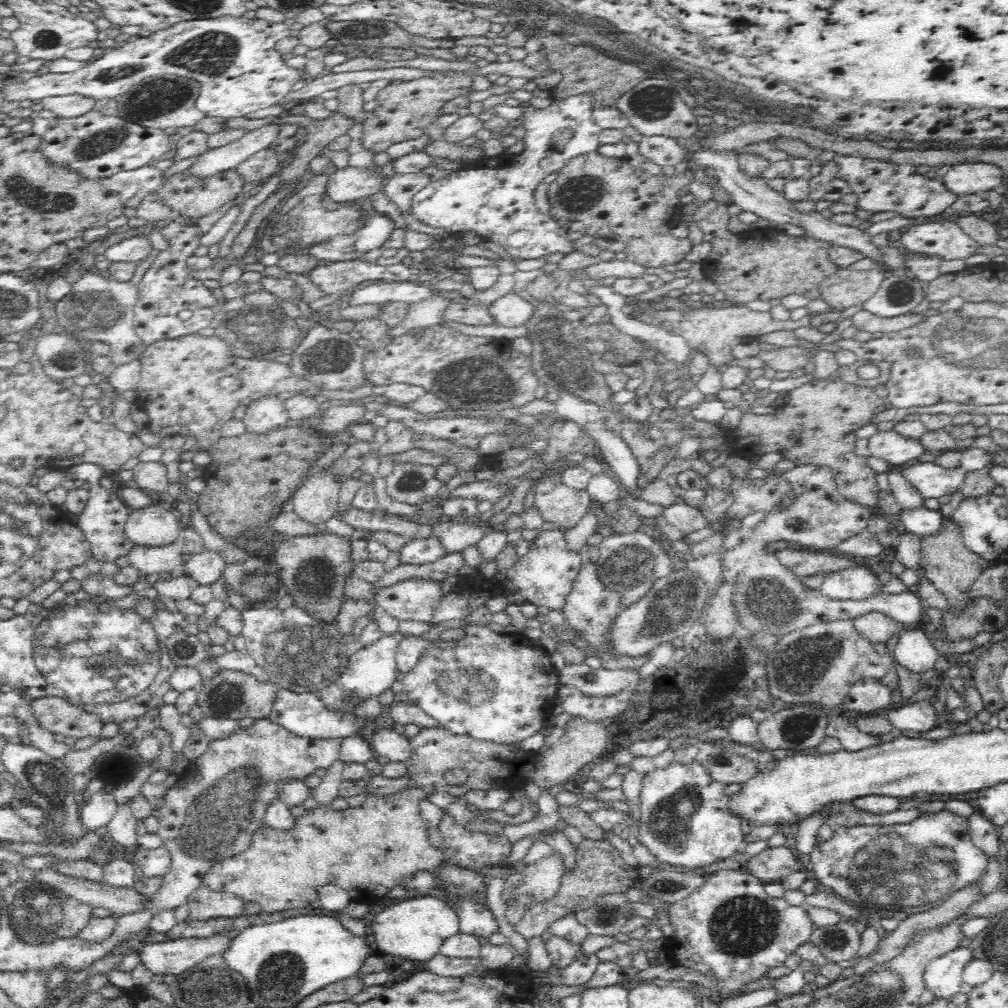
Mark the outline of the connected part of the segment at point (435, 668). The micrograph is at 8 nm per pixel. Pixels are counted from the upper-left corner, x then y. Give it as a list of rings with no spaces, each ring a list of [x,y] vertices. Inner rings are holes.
[[[466,625],[465,636],[452,642],[452,647],[438,650],[430,645],[425,648],[418,662],[401,680],[408,702],[420,707],[425,714],[434,717],[443,729],[474,740],[496,744],[516,745],[542,732],[542,724],[552,716],[556,706],[556,692],[560,686],[557,670],[546,649],[522,644],[518,636],[504,635],[504,630],[482,625]]]

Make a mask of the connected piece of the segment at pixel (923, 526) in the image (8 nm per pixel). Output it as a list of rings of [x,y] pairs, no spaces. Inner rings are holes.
[[[904,508],[900,510],[900,520],[902,521],[904,532],[914,534],[920,538],[929,535],[938,535],[944,530],[946,518],[940,510],[930,510],[922,508]]]

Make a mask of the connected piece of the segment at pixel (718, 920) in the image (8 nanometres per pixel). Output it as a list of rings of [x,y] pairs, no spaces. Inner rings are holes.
[[[720,870],[713,875],[708,876],[706,882],[700,885],[694,892],[691,892],[686,898],[679,901],[669,903],[667,911],[663,915],[668,916],[670,924],[674,927],[675,933],[672,937],[672,954],[674,960],[679,967],[686,967],[688,970],[699,972],[699,974],[708,974],[712,978],[716,978],[720,982],[720,998],[728,998],[728,996],[735,996],[750,982],[760,980],[762,976],[767,976],[769,971],[773,968],[781,967],[784,961],[790,954],[796,952],[800,944],[809,940],[812,930],[814,930],[813,922],[810,920],[807,911],[803,906],[790,905],[784,897],[773,898],[764,891],[765,884],[755,878],[752,874],[740,872],[740,870]]]

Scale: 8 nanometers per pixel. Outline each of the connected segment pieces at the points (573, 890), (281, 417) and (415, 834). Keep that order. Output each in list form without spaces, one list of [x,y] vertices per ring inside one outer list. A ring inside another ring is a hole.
[[[585,838],[575,848],[576,868],[562,877],[558,892],[549,900],[534,903],[526,909],[522,918],[515,924],[515,930],[527,941],[540,937],[553,922],[568,916],[570,912],[586,910],[594,906],[596,898],[602,894],[622,894],[639,882],[637,867],[628,866],[620,857],[620,852],[607,840],[590,840]]]
[[[267,395],[248,405],[242,421],[245,432],[264,434],[264,432],[281,428],[289,419],[284,401],[276,396]]]
[[[410,786],[408,789],[392,795],[365,795],[367,796],[366,801],[357,808],[335,811],[331,809],[330,806],[319,804],[317,808],[306,810],[303,815],[296,818],[296,822],[294,822],[294,826],[292,826],[290,830],[274,830],[272,827],[262,824],[254,833],[250,848],[247,848],[245,852],[219,861],[218,864],[214,864],[214,866],[206,872],[206,875],[203,876],[203,883],[214,892],[224,891],[228,894],[234,894],[245,903],[256,902],[256,904],[260,904],[261,910],[264,910],[264,912],[280,912],[280,910],[290,910],[290,908],[318,908],[318,906],[320,906],[317,893],[318,887],[326,886],[327,884],[334,884],[348,891],[352,901],[361,900],[370,905],[376,904],[378,899],[390,891],[391,888],[394,888],[396,884],[404,884],[403,882],[406,877],[419,871],[432,871],[435,867],[438,867],[438,864],[442,863],[443,850],[441,847],[435,848],[430,845],[428,841],[428,827],[426,827],[426,822],[420,815],[419,807],[421,801],[426,798],[428,799],[430,796],[428,793],[424,793],[419,787]]]

